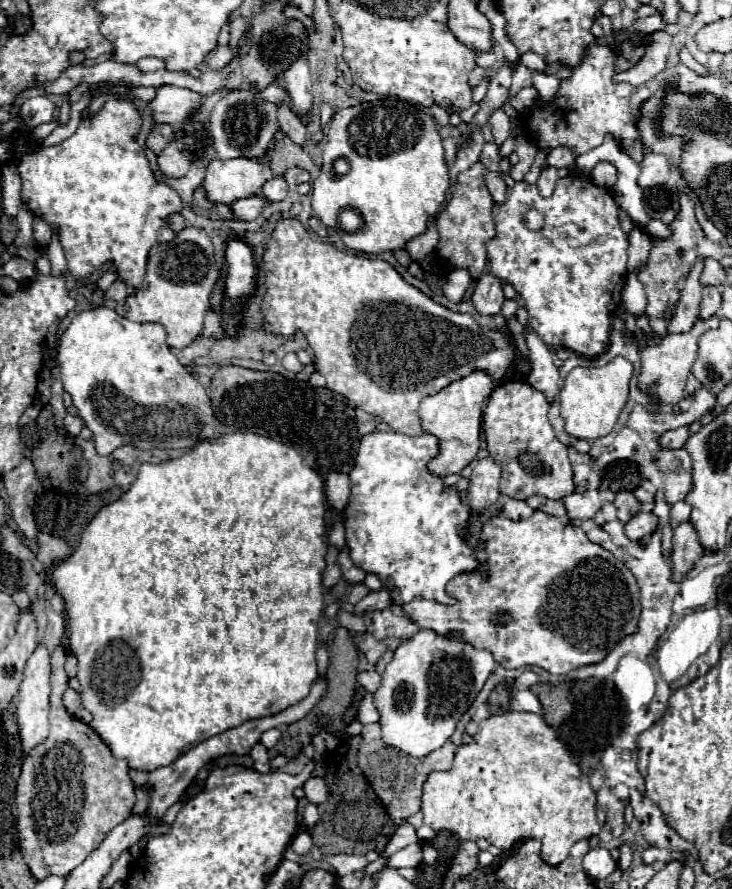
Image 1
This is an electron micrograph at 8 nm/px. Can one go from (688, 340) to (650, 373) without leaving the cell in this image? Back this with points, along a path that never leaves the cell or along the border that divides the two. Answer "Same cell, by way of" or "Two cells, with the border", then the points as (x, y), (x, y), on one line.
Same cell, by way of (667, 373)

